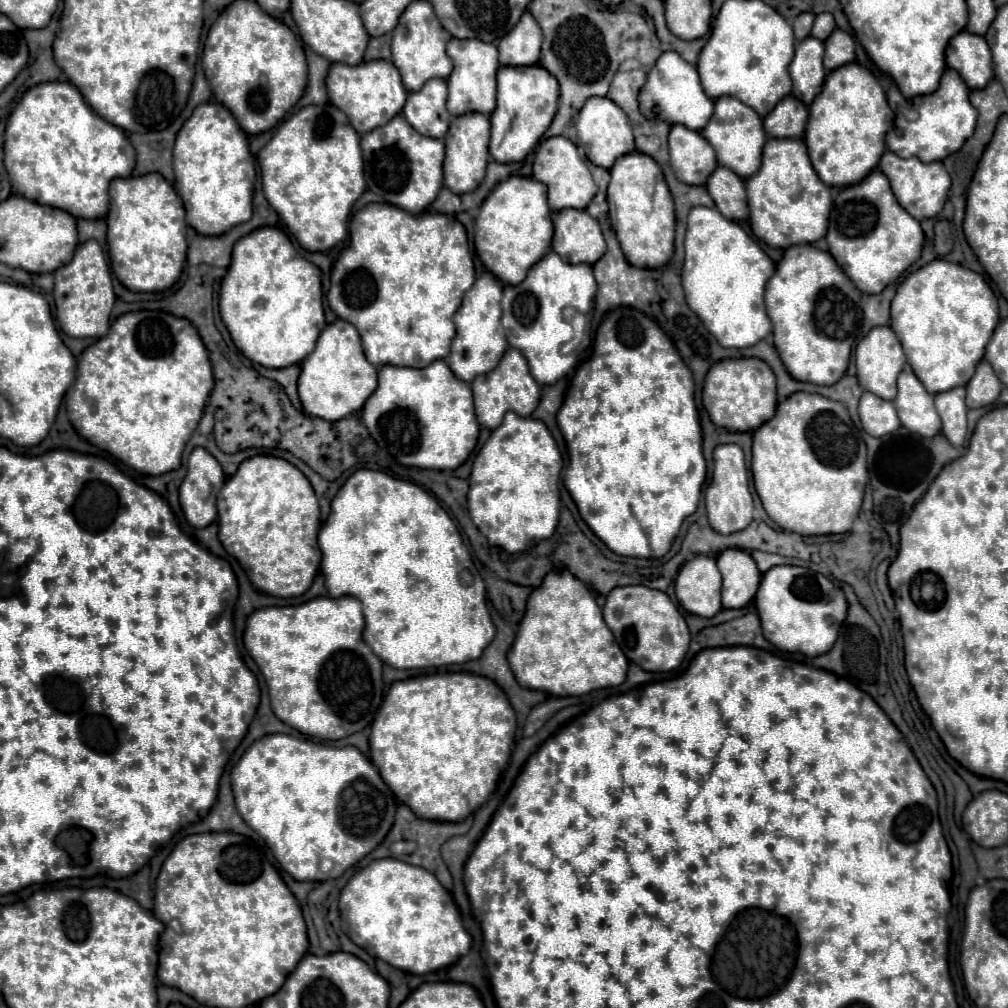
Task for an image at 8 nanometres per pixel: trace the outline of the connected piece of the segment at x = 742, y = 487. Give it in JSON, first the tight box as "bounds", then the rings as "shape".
{"bounds":[706,445,752,535],"shape":[[[718,445],[714,451],[714,475],[712,483],[706,489],[706,511],[708,511],[708,521],[710,525],[722,533],[730,535],[736,531],[742,531],[750,525],[752,521],[752,495],[748,487],[748,469],[744,463],[744,453],[738,445]]]}

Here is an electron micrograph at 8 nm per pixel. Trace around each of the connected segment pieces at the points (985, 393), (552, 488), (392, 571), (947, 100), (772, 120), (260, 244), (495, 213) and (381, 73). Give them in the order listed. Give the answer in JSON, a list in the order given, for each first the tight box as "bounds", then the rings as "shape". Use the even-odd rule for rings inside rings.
[{"bounds":[966,361,1002,409],"shape":[[[980,361],[976,367],[976,375],[966,385],[966,391],[968,391],[970,409],[988,407],[998,399],[1002,391],[1002,383],[1000,379],[996,379],[996,373],[992,371],[992,367],[988,367],[986,361]]]},{"bounds":[468,413,562,553],"shape":[[[506,413],[504,423],[492,431],[490,439],[478,451],[472,475],[470,475],[470,491],[468,491],[468,511],[474,525],[488,539],[492,547],[502,547],[506,553],[522,553],[538,541],[550,539],[558,525],[560,515],[560,493],[558,479],[562,471],[562,455],[548,427],[532,417],[520,417],[516,413]]]},{"bounds":[318,469,494,669],"shape":[[[358,469],[348,477],[344,487],[338,491],[338,495],[332,499],[332,511],[324,523],[324,527],[318,533],[318,545],[322,551],[322,575],[326,579],[326,587],[330,597],[344,597],[352,595],[360,599],[364,607],[366,617],[366,629],[364,629],[364,641],[376,651],[376,655],[396,667],[396,669],[422,669],[422,667],[440,667],[440,665],[452,665],[452,663],[466,663],[472,659],[478,659],[482,651],[488,647],[488,643],[494,637],[494,625],[486,609],[486,589],[484,581],[478,575],[472,557],[462,541],[462,535],[450,515],[440,507],[434,495],[430,495],[422,486],[413,481],[397,478],[381,470]]]},{"bounds":[886,69,978,163],"shape":[[[952,69],[944,71],[938,91],[934,91],[930,95],[914,97],[910,101],[904,101],[902,93],[898,91],[898,87],[892,85],[888,89],[888,103],[896,111],[896,125],[886,135],[888,149],[894,151],[900,157],[918,157],[922,163],[942,161],[950,153],[956,153],[964,145],[964,141],[972,137],[974,125],[976,125],[976,117],[978,117],[978,111],[970,105],[968,95],[970,95],[968,87],[964,87],[964,81]],[[900,105],[910,105],[912,109],[916,109],[920,113],[920,117],[916,121],[908,121],[898,111]]]},{"bounds":[764,95,808,139],"shape":[[[788,95],[788,99],[782,99],[774,107],[772,115],[764,119],[764,129],[770,137],[800,139],[804,135],[806,123],[808,123],[808,107],[800,99]]]},{"bounds":[220,227,326,369],"shape":[[[276,227],[256,229],[254,233],[242,237],[234,245],[232,265],[226,277],[222,279],[222,287],[220,287],[220,315],[232,335],[234,345],[250,361],[270,369],[298,365],[314,351],[316,339],[326,325],[320,269],[310,261],[298,257],[290,239],[280,229]]]},{"bounds":[474,177,554,285],"shape":[[[508,177],[498,183],[482,203],[474,229],[475,252],[484,267],[500,279],[502,285],[520,283],[528,269],[550,251],[554,227],[546,203],[546,187],[532,177]]]},{"bounds":[328,59,408,135],"shape":[[[380,59],[380,61],[360,63],[356,67],[334,63],[332,71],[328,73],[328,95],[330,95],[330,103],[340,107],[348,115],[352,127],[356,127],[360,135],[364,135],[388,123],[394,115],[398,115],[406,103],[408,91],[404,89],[396,67],[390,61]]]}]

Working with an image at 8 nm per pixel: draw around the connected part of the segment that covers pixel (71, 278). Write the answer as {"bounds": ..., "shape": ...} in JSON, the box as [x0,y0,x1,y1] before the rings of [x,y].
{"bounds":[54,241,116,337],"shape":[[[86,241],[76,247],[70,263],[54,271],[54,303],[60,329],[70,337],[104,337],[110,327],[110,311],[116,295],[105,253],[98,241]]]}

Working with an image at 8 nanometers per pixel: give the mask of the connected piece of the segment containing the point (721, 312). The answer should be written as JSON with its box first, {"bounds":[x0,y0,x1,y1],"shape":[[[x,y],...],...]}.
{"bounds":[682,207,776,347],"shape":[[[694,207],[686,227],[682,285],[686,303],[722,347],[752,347],[762,341],[772,323],[764,307],[764,287],[776,271],[776,263],[762,251],[758,241],[718,209]]]}

